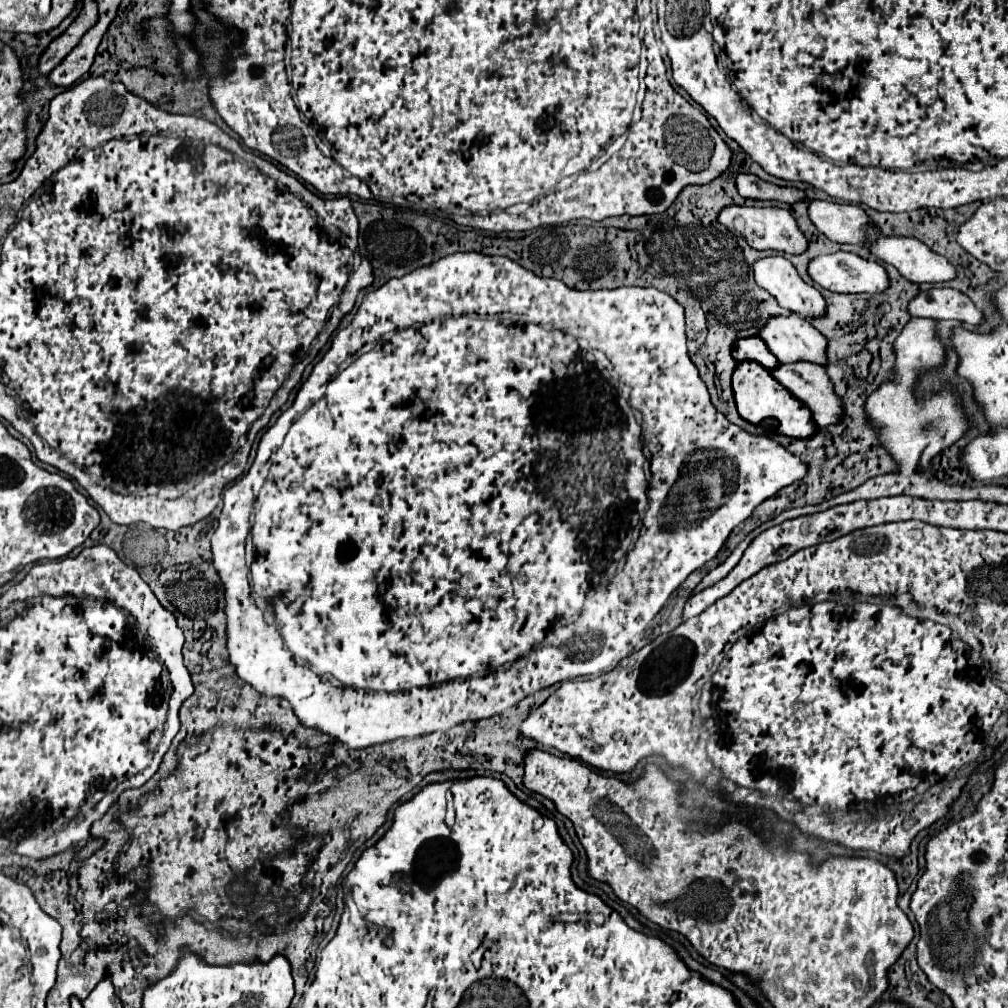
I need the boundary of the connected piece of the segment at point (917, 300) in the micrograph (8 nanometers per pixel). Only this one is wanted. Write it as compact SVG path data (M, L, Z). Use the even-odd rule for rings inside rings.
M931 288L921 290L907 306L911 316L923 316L933 320L959 320L979 324L983 314L973 302L955 288Z

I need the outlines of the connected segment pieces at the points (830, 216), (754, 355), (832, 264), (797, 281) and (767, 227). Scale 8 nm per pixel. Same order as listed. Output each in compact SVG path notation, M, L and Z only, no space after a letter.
M807 200L809 218L833 242L863 244L863 226L867 226L869 216L863 208L855 204L839 204L825 200Z
M751 336L751 338L743 338L743 340L735 342L731 354L737 362L753 360L753 362L759 362L761 366L765 366L767 370L773 370L779 364L777 358L767 350L765 342L759 336Z
M851 252L821 254L809 260L807 272L821 288L831 292L881 292L889 284L879 262L865 260Z
M767 256L753 262L755 282L777 298L777 302L801 318L821 316L825 300L817 288L803 282L795 266L783 256Z
M725 206L717 214L717 222L727 226L735 236L745 238L749 246L755 250L781 250L787 254L801 254L807 248L807 240L797 228L795 218L791 216L789 210L783 210L779 206L767 206L767 208L757 208L757 206Z

